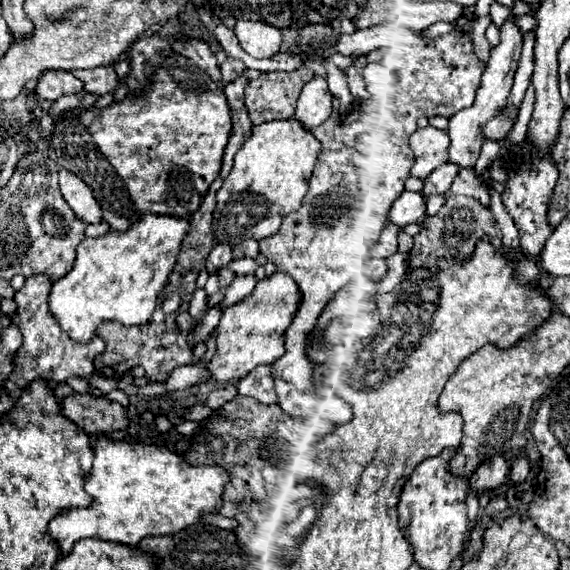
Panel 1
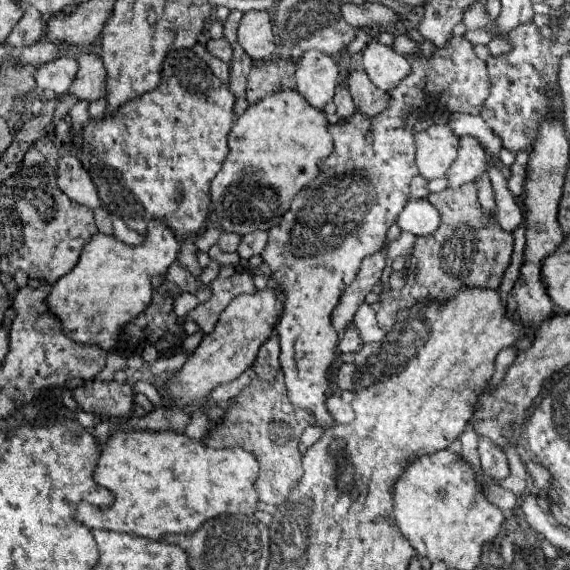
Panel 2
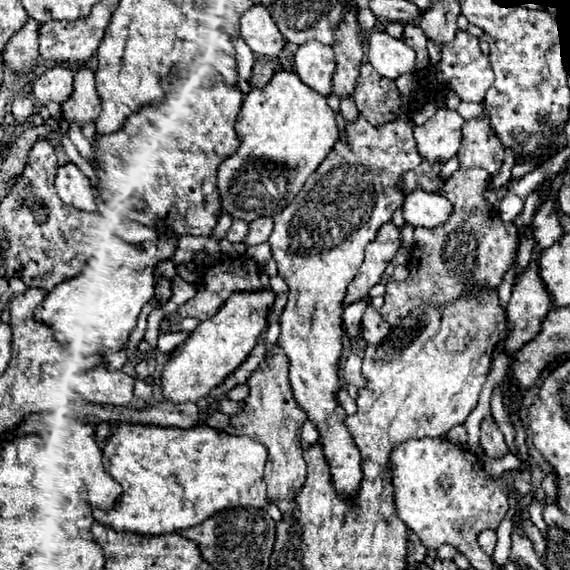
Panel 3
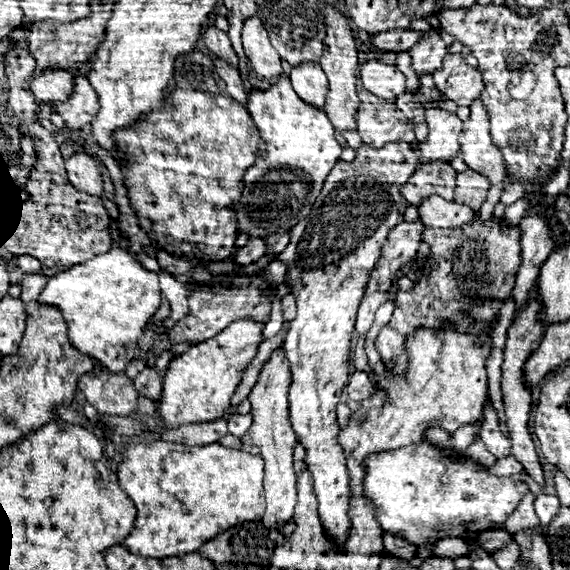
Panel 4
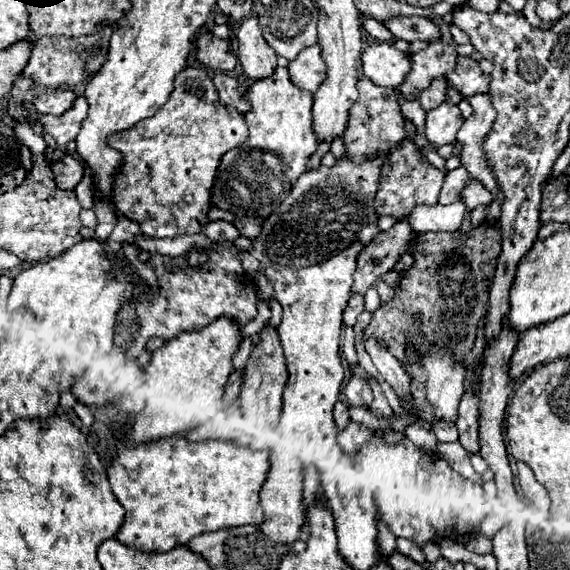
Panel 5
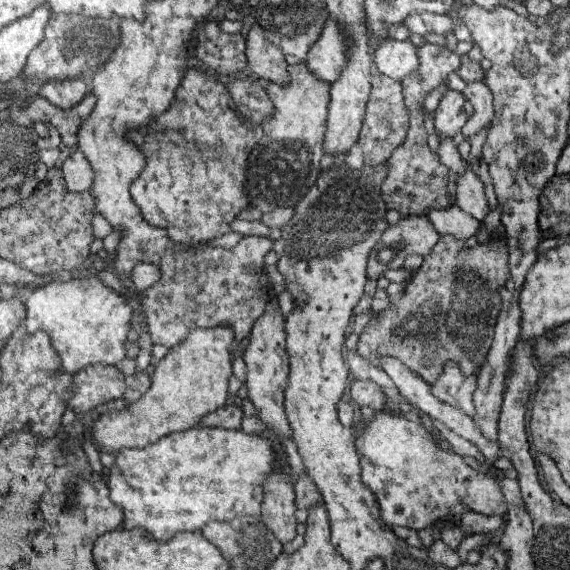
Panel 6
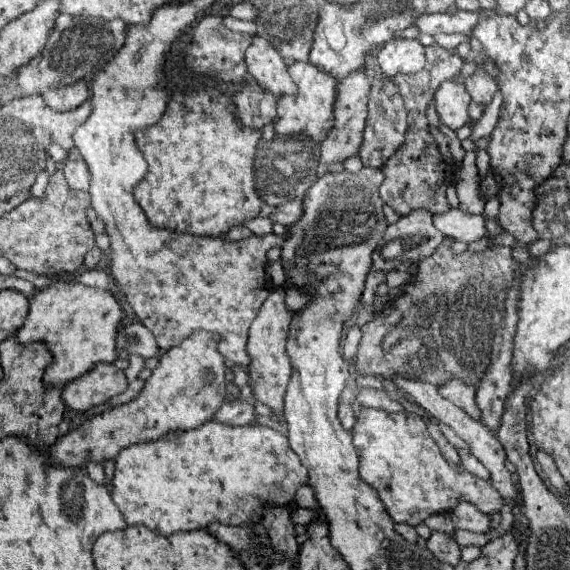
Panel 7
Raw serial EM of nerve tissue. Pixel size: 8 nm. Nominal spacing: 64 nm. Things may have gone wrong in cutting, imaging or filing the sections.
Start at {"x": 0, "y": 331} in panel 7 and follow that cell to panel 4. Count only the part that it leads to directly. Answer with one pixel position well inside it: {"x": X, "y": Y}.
{"x": 7, "y": 318}

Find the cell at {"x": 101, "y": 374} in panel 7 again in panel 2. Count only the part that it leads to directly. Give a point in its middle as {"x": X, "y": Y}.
{"x": 113, "y": 400}

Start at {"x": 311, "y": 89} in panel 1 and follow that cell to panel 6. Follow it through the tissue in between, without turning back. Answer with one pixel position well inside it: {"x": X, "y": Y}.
{"x": 329, "y": 57}

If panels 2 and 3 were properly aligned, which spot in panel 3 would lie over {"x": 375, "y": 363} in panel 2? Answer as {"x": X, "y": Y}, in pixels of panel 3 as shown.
{"x": 378, "y": 355}

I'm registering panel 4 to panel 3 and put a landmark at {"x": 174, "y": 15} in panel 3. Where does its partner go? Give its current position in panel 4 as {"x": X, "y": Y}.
{"x": 175, "y": 0}

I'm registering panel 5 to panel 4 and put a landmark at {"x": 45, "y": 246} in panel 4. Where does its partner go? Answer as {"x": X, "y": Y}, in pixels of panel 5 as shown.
{"x": 20, "y": 242}

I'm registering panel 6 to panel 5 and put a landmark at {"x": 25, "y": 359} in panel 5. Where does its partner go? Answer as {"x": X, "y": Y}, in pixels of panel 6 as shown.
{"x": 28, "y": 375}

